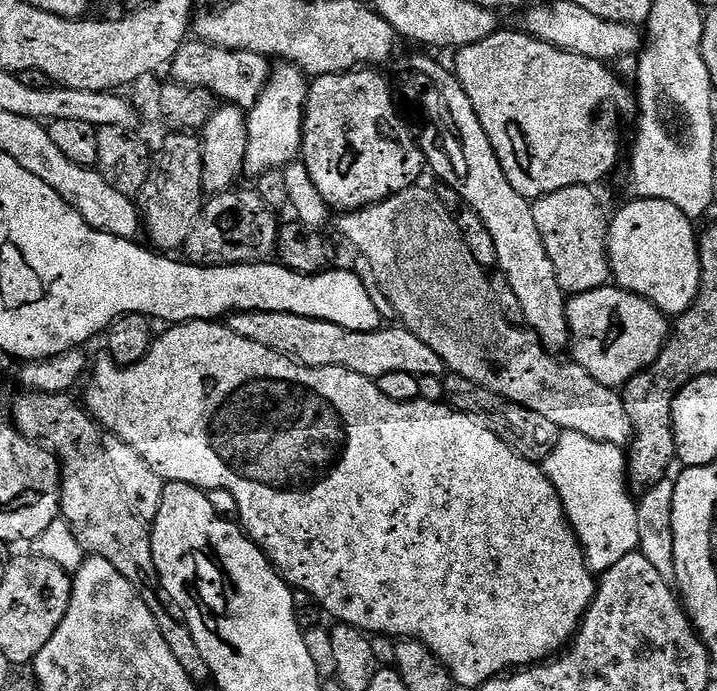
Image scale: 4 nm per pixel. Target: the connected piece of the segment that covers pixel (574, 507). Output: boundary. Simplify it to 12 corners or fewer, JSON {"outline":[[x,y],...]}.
{"outline":[[561,431],[542,467],[593,574],[639,549],[624,448]]}

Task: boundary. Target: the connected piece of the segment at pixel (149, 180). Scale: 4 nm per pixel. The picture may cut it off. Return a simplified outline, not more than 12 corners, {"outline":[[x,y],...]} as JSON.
{"outline":[[172,132],[151,153],[142,232],[181,251],[204,209],[201,137]]}

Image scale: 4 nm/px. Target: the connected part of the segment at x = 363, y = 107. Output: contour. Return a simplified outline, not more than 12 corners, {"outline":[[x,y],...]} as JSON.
{"outline":[[364,66],[315,77],[302,163],[329,209],[417,187],[424,152]]}

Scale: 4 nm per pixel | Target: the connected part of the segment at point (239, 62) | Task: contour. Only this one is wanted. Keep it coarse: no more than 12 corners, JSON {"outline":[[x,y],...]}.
{"outline":[[193,39],[170,65],[175,83],[247,110],[270,60]]}

